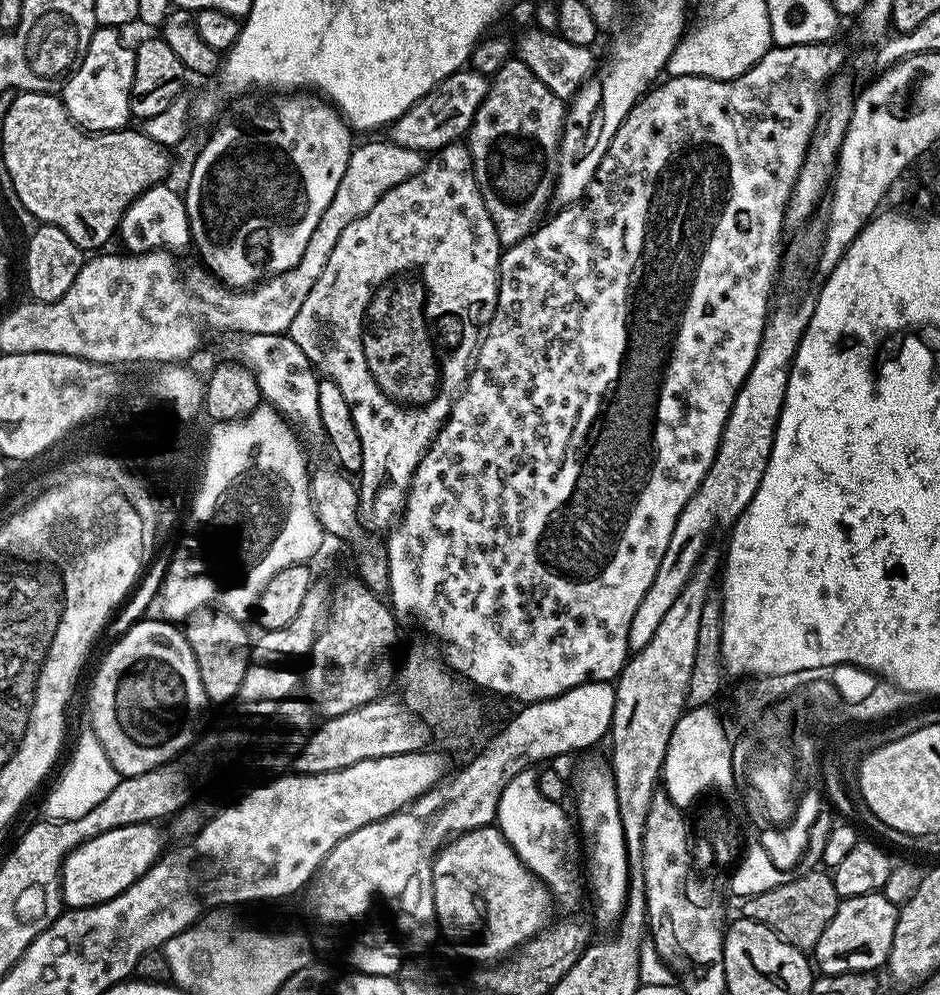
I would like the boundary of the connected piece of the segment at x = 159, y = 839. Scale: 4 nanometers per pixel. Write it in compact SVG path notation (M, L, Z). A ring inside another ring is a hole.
M151 823L106 830L69 853L60 870L63 903L69 909L93 908L125 892L135 880L146 875L165 851L164 836L156 828L159 827Z

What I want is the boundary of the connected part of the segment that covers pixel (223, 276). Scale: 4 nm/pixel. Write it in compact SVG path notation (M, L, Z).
M272 94L269 100L245 99L240 109L233 114L232 120L228 120L208 141L204 149L196 156L192 164L192 173L188 176L188 189L183 189L184 205L192 231L192 244L200 255L200 260L205 264L207 271L219 283L233 290L247 290L265 280L270 276L277 276L294 266L306 254L306 246L318 226L318 222L326 213L326 208L334 198L334 192L338 188L338 182L342 182L342 174L346 171L354 147L353 129L349 128L344 117L328 103L327 100L316 94Z

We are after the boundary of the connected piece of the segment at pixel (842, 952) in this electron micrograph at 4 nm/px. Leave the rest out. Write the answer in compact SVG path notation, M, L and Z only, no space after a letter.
M883 891L843 897L834 918L830 918L830 926L826 926L826 930L822 930L822 938L818 938L814 949L815 967L826 976L851 972L875 973L876 968L883 964L885 967L890 960L897 915L897 905L884 896Z

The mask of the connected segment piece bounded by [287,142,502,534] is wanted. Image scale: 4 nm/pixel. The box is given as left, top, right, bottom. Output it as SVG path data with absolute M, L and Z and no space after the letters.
M467 143L447 144L439 152L427 157L424 168L406 178L400 185L388 190L378 202L374 203L368 213L355 218L340 234L337 245L330 252L326 270L322 270L322 278L314 282L314 290L306 294L306 302L302 302L302 310L287 330L287 335L306 354L306 358L321 377L334 381L338 390L342 390L342 398L350 406L350 414L354 418L354 426L358 430L358 438L362 442L362 466L358 473L358 491L360 493L360 522L372 532L387 533L400 519L406 506L408 491L412 485L412 475L426 450L432 445L440 427L448 420L452 404L464 389L471 372L477 348L480 346L482 333L492 321L498 302L498 286L500 285L500 253L502 245L494 222L486 210L486 202L480 193L476 175L472 169L472 155Z

